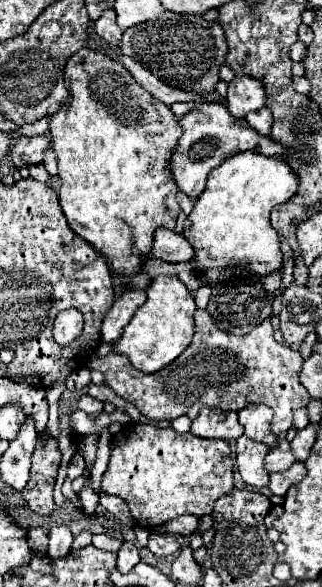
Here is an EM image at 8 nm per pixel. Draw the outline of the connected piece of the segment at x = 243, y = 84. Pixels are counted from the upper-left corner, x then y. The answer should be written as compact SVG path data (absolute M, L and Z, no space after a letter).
M236 77L228 83L228 111L234 117L246 117L250 111L264 107L266 103L266 89L262 81L254 77Z

